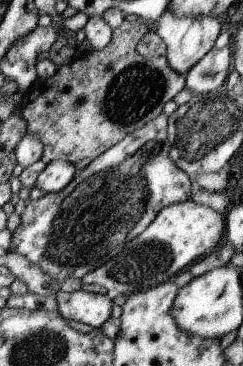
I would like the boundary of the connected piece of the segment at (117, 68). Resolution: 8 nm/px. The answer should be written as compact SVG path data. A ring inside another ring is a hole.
M124 19L121 24L118 25L118 27L111 29L111 38L106 47L103 47L100 50L91 50L83 55L76 55L68 63L57 68L57 70L50 77L48 77L48 79L32 82L30 89L22 94L23 99L18 105L18 115L20 115L24 120L26 133L28 135L36 135L36 139L38 139L40 143L43 143L43 151L40 154L40 163L34 162L34 165L29 165L20 172L21 187L32 188L34 181L36 181L36 177L38 177L38 173L40 173L40 171L46 167L46 164L50 163L52 160L64 160L68 163L74 164L79 159L92 160L95 157L98 157L98 155L116 145L116 143L118 143L121 139L124 139L129 133L140 129L140 127L146 125L148 121L152 121L152 119L158 117L160 112L162 112L162 106L164 103L166 103L166 101L172 100L172 97L174 97L174 95L176 95L176 93L183 88L184 76L174 73L174 71L170 69L168 63L166 63L165 57L148 58L141 56L136 51L136 44L151 27L152 26L149 26L143 20L138 19L134 22L130 22Z

